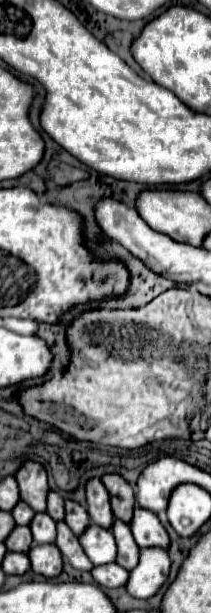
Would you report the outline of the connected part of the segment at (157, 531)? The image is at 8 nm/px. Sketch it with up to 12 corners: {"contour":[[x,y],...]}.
{"contour":[[136,507],[130,531],[138,547],[168,547],[156,513]]}

